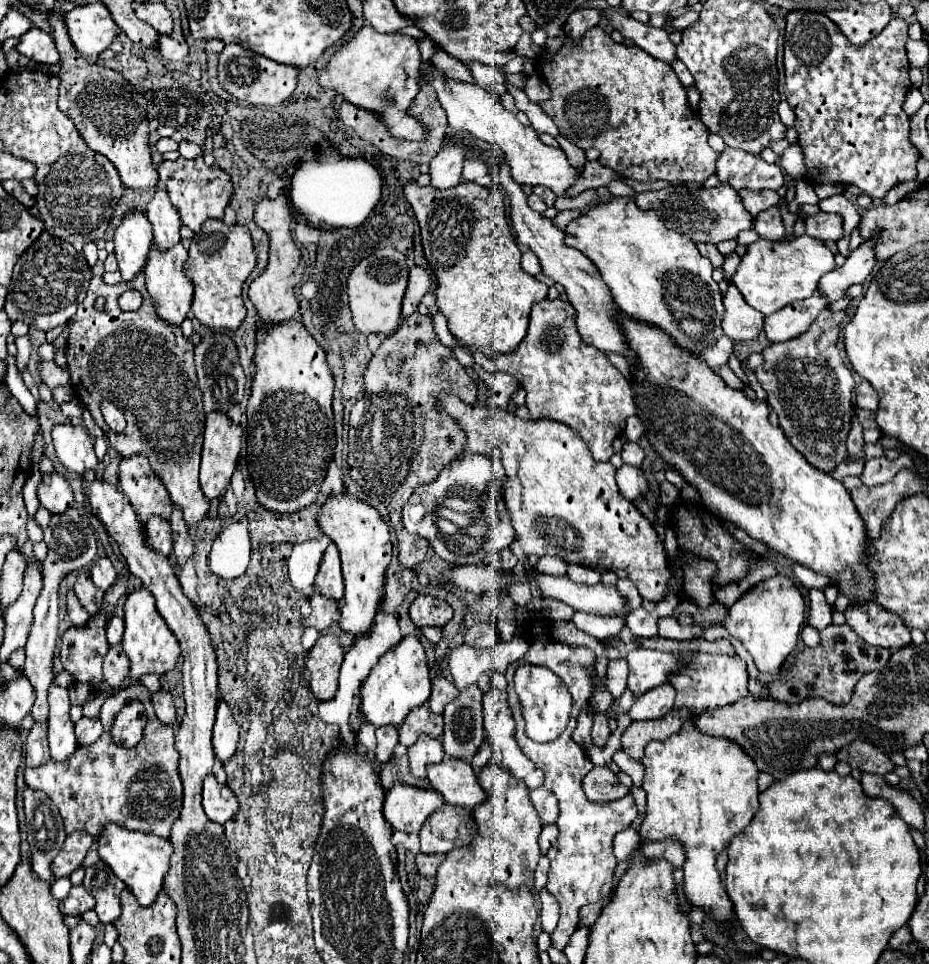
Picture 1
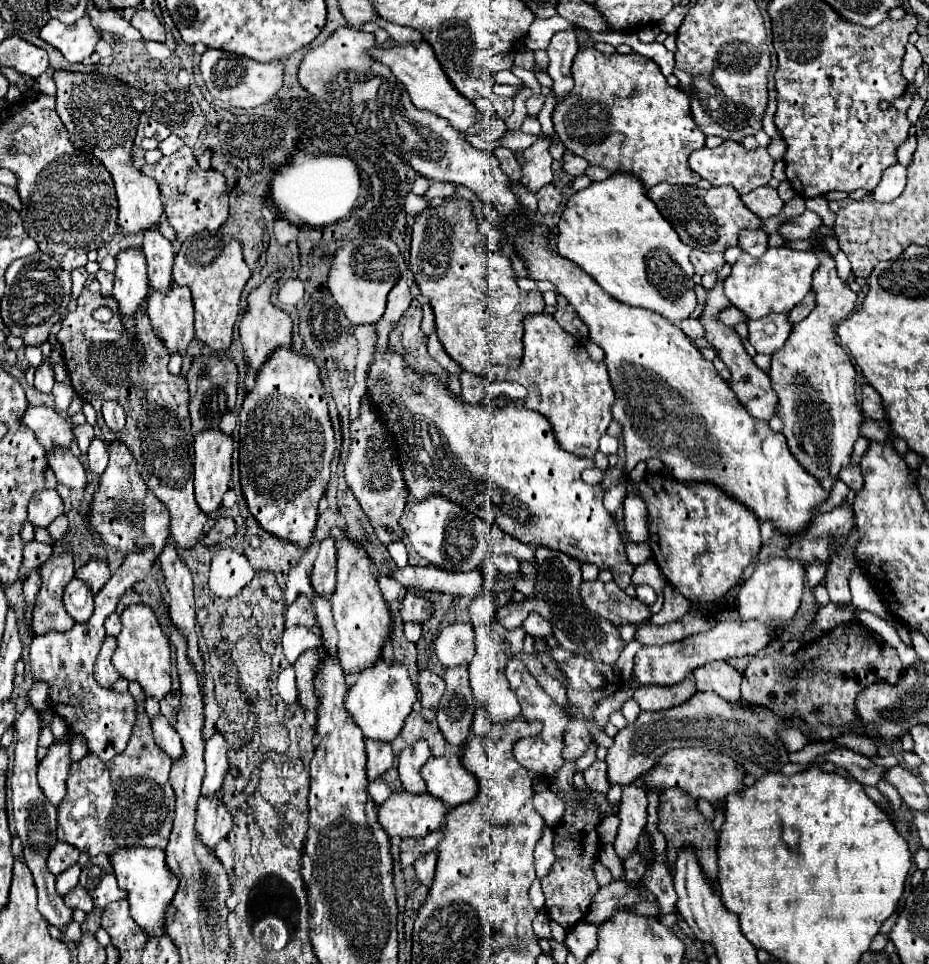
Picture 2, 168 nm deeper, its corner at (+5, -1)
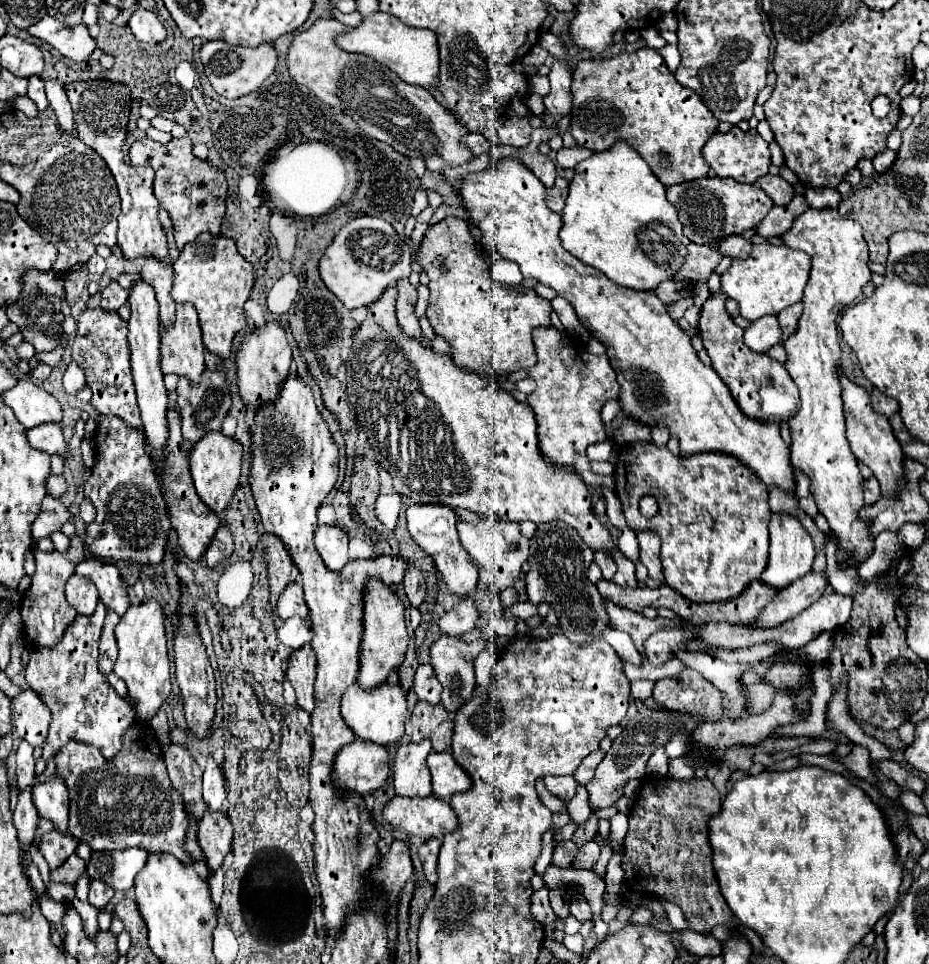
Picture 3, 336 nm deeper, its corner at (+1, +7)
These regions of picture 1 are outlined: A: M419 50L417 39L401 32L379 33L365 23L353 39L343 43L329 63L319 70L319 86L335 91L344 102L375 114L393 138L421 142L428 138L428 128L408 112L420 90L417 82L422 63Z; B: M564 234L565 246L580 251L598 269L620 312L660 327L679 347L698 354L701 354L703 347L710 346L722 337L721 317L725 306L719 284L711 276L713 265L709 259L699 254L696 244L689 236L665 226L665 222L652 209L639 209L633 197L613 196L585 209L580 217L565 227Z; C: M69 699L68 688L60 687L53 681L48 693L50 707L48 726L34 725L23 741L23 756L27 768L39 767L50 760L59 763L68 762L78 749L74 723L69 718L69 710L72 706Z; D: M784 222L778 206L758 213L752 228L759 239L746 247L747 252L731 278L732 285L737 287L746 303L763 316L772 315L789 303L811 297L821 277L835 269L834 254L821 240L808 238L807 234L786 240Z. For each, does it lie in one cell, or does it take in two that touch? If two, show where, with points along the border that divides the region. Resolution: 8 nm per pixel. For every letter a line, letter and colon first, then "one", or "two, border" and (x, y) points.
A: one
B: one
C: two, border (48, 726), (47, 746), (50, 759)
D: two, border (759, 238), (764, 238), (767, 241), (785, 240)

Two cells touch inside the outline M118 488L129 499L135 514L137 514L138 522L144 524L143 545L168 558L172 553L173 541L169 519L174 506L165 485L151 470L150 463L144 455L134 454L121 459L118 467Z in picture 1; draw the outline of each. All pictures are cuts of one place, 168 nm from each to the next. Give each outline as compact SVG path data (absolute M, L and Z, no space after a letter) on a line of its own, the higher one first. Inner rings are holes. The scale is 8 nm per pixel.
M134 454L121 459L118 488L129 499L140 524L145 524L154 517L170 519L173 502L144 455Z
M154 517L148 519L143 528L143 545L166 558L172 553L172 534L169 520Z

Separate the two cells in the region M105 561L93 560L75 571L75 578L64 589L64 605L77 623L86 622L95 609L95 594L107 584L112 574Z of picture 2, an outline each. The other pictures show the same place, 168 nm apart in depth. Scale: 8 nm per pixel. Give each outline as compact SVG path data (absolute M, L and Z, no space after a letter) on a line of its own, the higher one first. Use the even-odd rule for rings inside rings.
M93 560L77 569L75 571L75 578L79 578L79 580L83 580L83 582L89 584L89 588L92 589L95 595L110 580L112 576L110 572L108 564L105 561Z
M74 578L64 589L64 605L68 615L77 623L86 622L92 617L95 609L95 595L89 584Z

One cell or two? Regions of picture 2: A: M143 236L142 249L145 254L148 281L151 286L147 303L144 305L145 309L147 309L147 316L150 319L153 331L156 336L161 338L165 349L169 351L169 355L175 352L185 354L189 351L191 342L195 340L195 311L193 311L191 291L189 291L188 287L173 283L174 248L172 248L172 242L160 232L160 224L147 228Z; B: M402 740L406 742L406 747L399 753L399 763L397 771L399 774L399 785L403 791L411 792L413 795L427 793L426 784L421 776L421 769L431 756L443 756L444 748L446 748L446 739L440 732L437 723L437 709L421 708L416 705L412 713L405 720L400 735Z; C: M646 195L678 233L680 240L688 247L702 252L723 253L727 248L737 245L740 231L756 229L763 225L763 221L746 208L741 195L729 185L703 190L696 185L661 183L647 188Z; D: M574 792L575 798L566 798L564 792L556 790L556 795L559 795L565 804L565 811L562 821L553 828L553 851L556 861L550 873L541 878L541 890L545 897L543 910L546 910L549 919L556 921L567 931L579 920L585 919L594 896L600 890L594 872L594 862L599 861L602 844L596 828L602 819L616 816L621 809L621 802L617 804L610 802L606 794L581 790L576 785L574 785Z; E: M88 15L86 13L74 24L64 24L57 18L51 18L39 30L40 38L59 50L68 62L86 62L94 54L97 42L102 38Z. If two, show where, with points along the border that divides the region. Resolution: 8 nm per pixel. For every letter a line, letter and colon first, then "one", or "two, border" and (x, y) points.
A: two, border (172, 283), (165, 290), (151, 289)
B: two, border (407, 745), (422, 738), (433, 754)
C: one
D: one
E: one

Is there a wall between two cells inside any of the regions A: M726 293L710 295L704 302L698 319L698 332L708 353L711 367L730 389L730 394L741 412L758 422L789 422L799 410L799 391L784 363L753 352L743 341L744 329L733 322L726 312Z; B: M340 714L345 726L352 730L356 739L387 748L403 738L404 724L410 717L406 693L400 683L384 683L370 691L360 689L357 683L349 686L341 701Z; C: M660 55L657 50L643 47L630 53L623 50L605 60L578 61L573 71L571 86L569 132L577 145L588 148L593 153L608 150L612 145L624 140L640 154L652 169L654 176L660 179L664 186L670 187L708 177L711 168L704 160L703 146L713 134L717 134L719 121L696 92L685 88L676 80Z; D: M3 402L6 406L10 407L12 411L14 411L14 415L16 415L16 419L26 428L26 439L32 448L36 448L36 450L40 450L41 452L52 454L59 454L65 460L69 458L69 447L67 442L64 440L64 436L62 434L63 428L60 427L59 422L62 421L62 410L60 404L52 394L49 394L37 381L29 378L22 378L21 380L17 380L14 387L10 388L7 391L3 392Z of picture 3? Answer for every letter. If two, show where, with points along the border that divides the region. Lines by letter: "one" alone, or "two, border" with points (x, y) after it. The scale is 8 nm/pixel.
A: one
B: one
C: one
D: two, border (58, 423), (44, 422), (27, 429)

